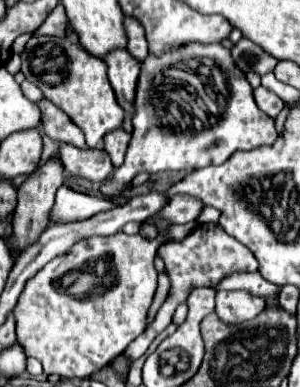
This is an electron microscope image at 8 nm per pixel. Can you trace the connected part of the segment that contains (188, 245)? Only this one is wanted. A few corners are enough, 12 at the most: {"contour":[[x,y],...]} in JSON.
{"contour":[[198,224],[158,246],[170,292],[124,354],[140,358],[194,288],[256,272],[246,246],[220,224]]}

